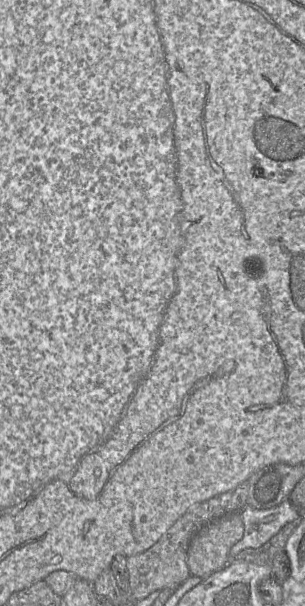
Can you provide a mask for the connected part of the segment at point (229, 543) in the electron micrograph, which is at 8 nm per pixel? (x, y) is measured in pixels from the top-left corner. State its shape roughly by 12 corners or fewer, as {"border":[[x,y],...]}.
{"border":[[236,512],[211,522],[192,538],[187,564],[207,579],[229,563],[242,539]]}

